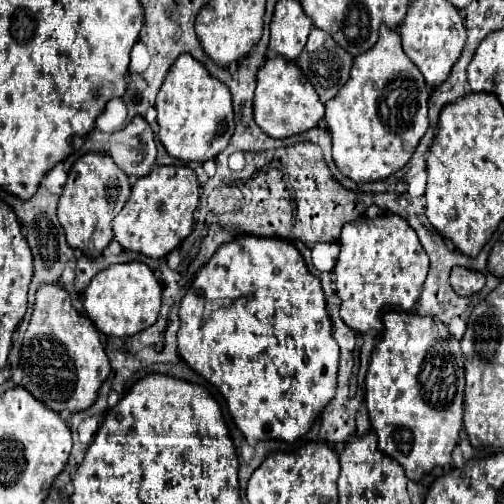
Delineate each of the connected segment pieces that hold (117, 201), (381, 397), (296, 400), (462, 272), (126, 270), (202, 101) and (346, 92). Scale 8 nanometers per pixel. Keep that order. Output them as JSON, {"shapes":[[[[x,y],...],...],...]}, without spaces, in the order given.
{"shapes":[[[[87,153],[83,155],[71,169],[67,183],[63,187],[63,195],[59,199],[59,221],[65,229],[67,241],[73,249],[79,249],[85,257],[97,259],[103,249],[113,239],[111,221],[119,215],[125,201],[131,195],[129,177],[113,165],[113,159],[103,153]]],[[[389,311],[383,317],[383,339],[375,347],[365,377],[365,407],[379,439],[379,449],[393,457],[411,481],[421,481],[435,467],[451,465],[451,451],[457,445],[463,425],[463,353],[459,341],[435,317]]],[[[241,235],[223,247],[217,249],[213,259],[201,267],[197,277],[193,279],[193,285],[189,287],[187,295],[181,301],[179,309],[179,319],[181,319],[181,329],[179,329],[179,355],[185,359],[185,363],[205,377],[211,385],[217,387],[217,391],[223,395],[227,401],[227,409],[237,425],[237,429],[249,439],[249,441],[267,441],[267,439],[279,439],[279,441],[295,441],[303,437],[313,421],[321,415],[325,405],[335,397],[337,389],[337,367],[339,367],[339,345],[333,339],[333,325],[331,319],[325,311],[325,297],[321,283],[315,275],[309,275],[307,265],[301,257],[301,253],[289,243],[281,239],[269,239],[269,237],[255,237],[255,235]]],[[[457,267],[451,273],[451,287],[461,297],[469,297],[473,293],[479,293],[483,289],[483,285],[485,285],[485,275],[479,271]]],[[[119,263],[97,273],[83,293],[85,315],[95,327],[111,337],[129,337],[157,321],[161,305],[161,285],[145,263]]],[[[183,53],[169,69],[169,77],[165,77],[165,85],[157,95],[157,123],[159,123],[159,141],[167,149],[167,153],[181,161],[197,161],[205,163],[215,159],[231,141],[235,133],[233,105],[231,93],[227,85],[209,77],[209,71],[193,61],[187,53]]],[[[381,25],[379,41],[375,43],[375,47],[355,57],[349,81],[341,87],[341,93],[333,101],[329,101],[329,105],[325,105],[325,121],[333,137],[333,161],[337,163],[339,171],[357,183],[365,183],[387,179],[395,171],[403,169],[429,127],[429,97],[431,87],[425,83],[415,63],[405,55],[399,33]]]]}

